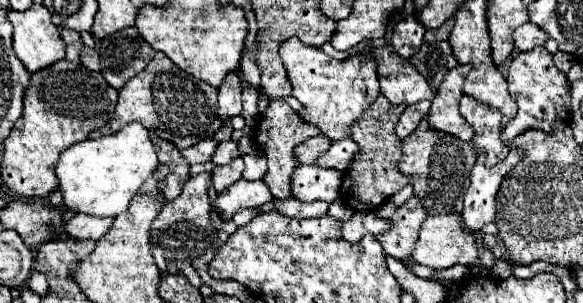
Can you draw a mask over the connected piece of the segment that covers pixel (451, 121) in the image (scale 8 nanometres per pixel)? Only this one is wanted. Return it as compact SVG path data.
M470 66L452 68L438 86L436 98L432 100L428 112L428 126L432 126L432 130L452 134L464 142L470 142L474 138L474 128L458 112L458 102L462 98L462 84L468 72Z

